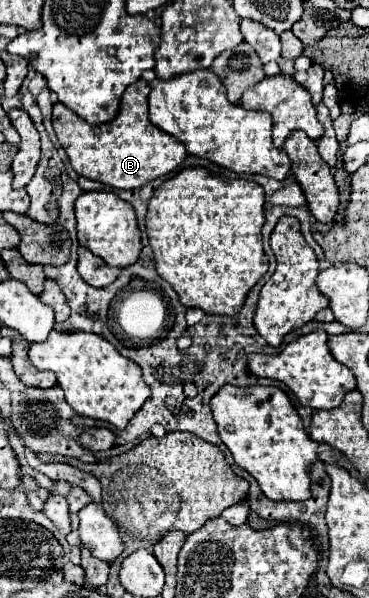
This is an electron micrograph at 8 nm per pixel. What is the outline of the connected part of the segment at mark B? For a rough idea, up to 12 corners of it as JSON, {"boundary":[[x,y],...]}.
{"boundary":[[145,79],[117,117],[89,125],[63,103],[53,129],[79,175],[137,189],[185,145],[149,121]]}

